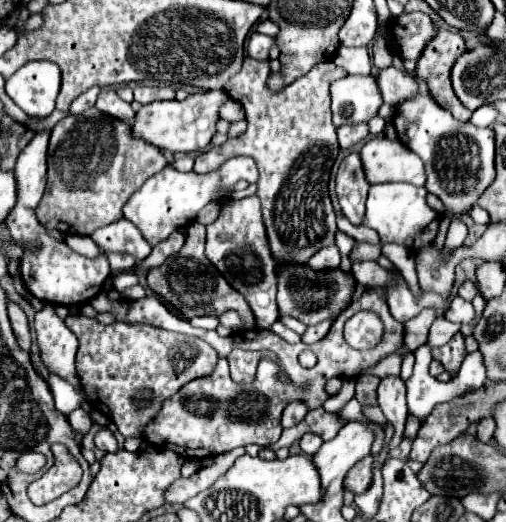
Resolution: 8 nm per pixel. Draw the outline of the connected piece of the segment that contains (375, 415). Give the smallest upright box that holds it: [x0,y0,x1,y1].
[362,405,387,427]

